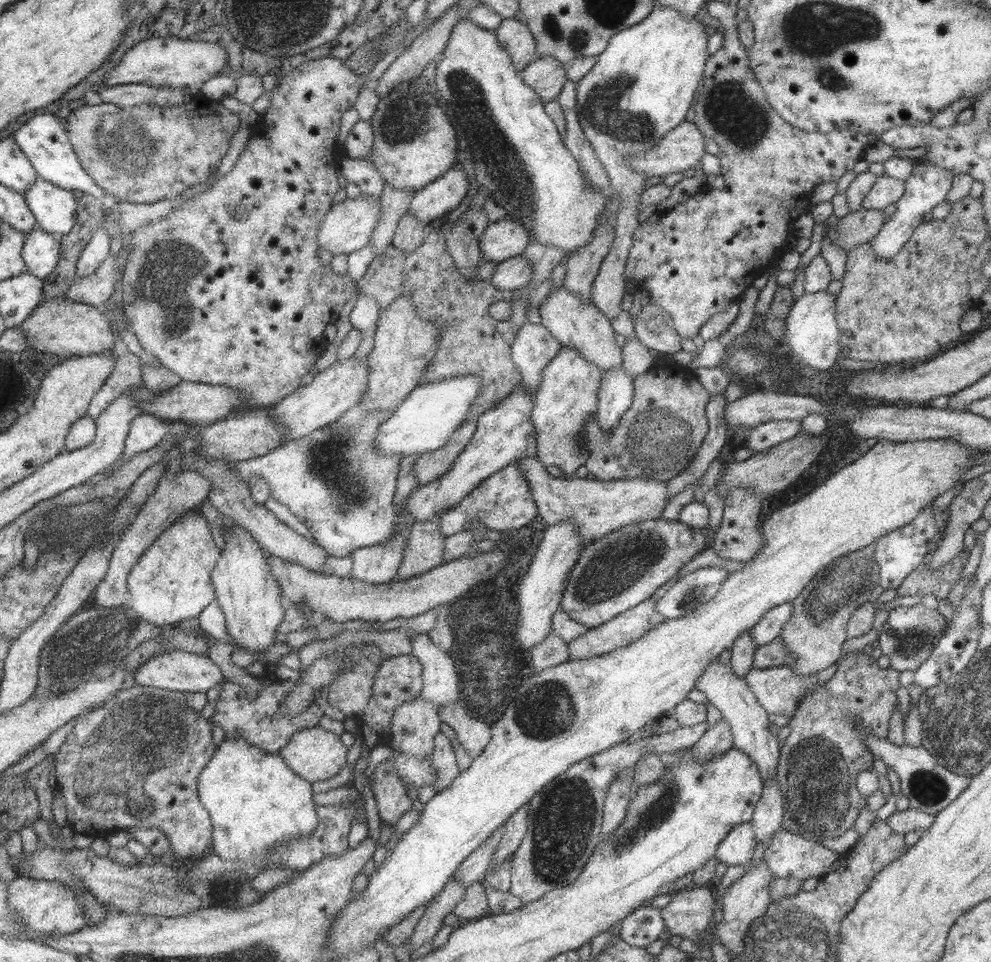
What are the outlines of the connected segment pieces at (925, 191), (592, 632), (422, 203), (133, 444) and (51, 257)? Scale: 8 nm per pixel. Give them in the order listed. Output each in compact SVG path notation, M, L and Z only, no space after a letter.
M918 161L914 164L910 175L904 180L904 191L895 202L895 212L881 226L880 231L869 242L878 259L890 259L900 246L912 235L915 227L922 224L922 216L930 213L937 204L947 198L954 174L933 162Z
M647 597L639 604L628 608L625 612L621 612L621 614L614 616L611 620L604 622L602 625L588 628L585 634L582 634L579 639L567 643L569 659L591 658L592 656L616 650L627 644L631 645L631 642L639 639L642 634L651 630L653 626L657 626L659 622L664 621L665 618L662 617L662 614L656 611L655 603L655 599Z
M454 164L439 178L415 191L408 210L417 220L430 222L433 219L458 209L469 188L467 174Z
M141 413L131 423L126 449L118 460L118 466L109 467L103 478L114 476L117 469L127 464L129 459L141 454L148 448L160 444L165 436L173 436L179 442L183 432L189 432L189 426L185 423L171 422L171 425L165 425L165 422L159 421L155 415Z
M41 228L26 234L24 259L28 270L43 280L52 274L61 256L61 244L57 237Z

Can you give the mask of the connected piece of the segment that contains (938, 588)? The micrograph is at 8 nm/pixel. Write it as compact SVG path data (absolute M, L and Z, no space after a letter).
M944 532L928 544L926 555L922 558L919 566L916 566L896 588L896 596L922 597L925 594L933 594L937 600L947 598L951 588L961 578L968 553L963 549L959 554L953 556L948 563L930 571L928 566L930 566L931 557L943 537Z

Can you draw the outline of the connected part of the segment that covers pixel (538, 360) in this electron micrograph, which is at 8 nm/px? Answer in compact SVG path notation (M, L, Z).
M525 321L521 324L510 343L511 360L521 376L519 388L535 394L541 370L555 357L561 346L540 322L531 324Z

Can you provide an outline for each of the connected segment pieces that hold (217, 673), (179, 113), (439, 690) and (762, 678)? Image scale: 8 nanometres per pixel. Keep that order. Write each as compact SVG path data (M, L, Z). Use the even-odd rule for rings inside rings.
M183 650L160 652L151 655L136 668L133 676L134 682L137 685L184 693L204 693L219 681L224 682L220 668L213 664L209 657L191 652L183 652Z
M197 93L189 101L170 107L105 102L91 106L83 104L67 118L67 129L82 165L95 183L106 190L106 194L114 195L118 201L128 201L129 176L133 176L133 180L137 180L133 186L133 192L137 196L133 198L141 198L137 202L153 203L174 199L187 188L209 179L228 149L232 132L241 127L239 119L238 114L225 108L219 101Z
M415 633L409 638L411 654L421 663L420 695L436 708L451 704L459 694L459 678L455 674L453 654L443 653L431 643L428 633Z
M786 664L769 668L751 667L744 676L746 685L753 691L756 701L767 711L767 714L782 714L791 718L797 708L798 700L812 688L826 681L836 669L836 664L817 671L811 675L796 675Z

